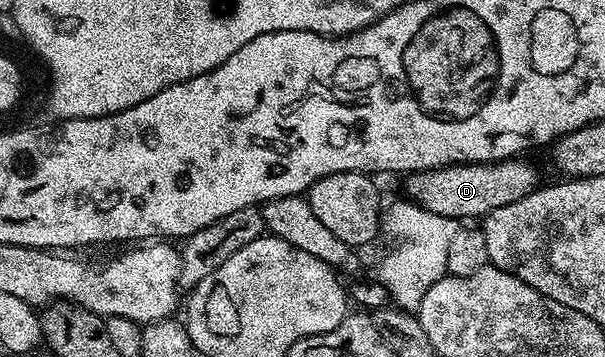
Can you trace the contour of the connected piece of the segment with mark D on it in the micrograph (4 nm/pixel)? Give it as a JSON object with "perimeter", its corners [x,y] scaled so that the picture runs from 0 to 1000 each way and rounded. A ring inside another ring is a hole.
{"perimeter":[[[869,443],[818,448],[813,459],[744,459],[737,471],[711,471],[704,482],[679,482],[669,496],[669,546],[701,588],[714,588],[714,599],[734,599],[759,622],[769,619],[769,605],[802,611],[813,588],[826,577],[840,577],[840,566],[860,566],[860,555],[879,543],[891,527],[888,465],[863,445]]]}

